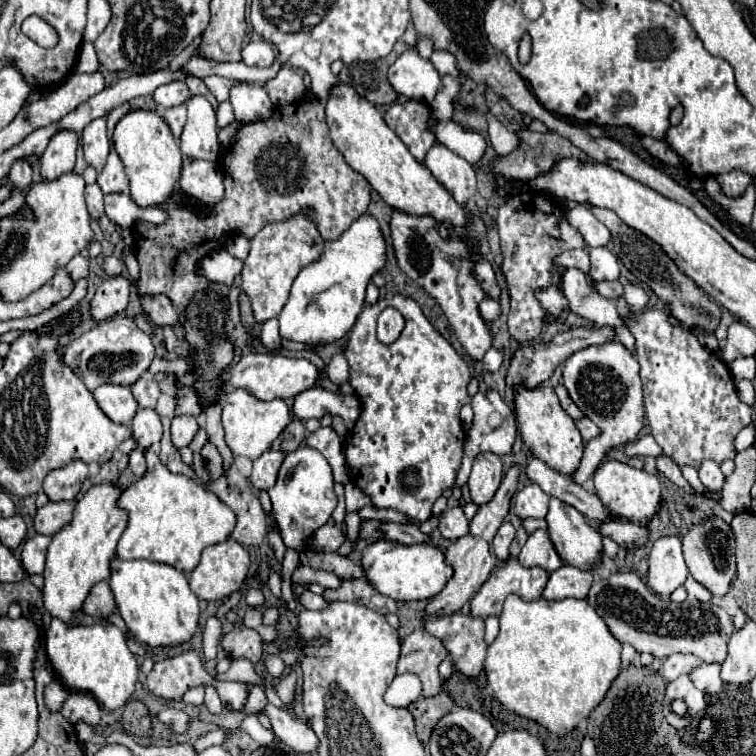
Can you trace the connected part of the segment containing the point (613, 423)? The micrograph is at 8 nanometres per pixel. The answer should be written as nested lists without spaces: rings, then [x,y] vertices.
[[[617,341],[603,345],[591,345],[575,351],[563,365],[563,385],[567,387],[575,405],[601,429],[601,435],[591,439],[585,447],[579,467],[571,473],[575,483],[585,483],[597,465],[603,461],[605,453],[613,447],[623,447],[633,441],[643,427],[643,389],[639,379],[637,357]]]

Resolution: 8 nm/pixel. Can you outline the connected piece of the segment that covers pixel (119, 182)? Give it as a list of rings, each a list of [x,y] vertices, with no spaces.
[[[111,149],[107,165],[97,175],[97,183],[103,193],[129,193],[129,181],[125,175],[125,167],[115,149]]]

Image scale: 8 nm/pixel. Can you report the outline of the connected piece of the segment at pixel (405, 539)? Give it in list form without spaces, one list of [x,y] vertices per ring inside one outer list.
[[[383,523],[381,531],[385,533],[385,539],[403,543],[403,545],[415,545],[415,543],[427,543],[431,535],[423,533],[417,525],[405,525],[405,523]]]

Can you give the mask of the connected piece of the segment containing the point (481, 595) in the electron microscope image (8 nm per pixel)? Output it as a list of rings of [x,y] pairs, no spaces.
[[[517,559],[495,567],[483,587],[471,599],[471,615],[487,619],[501,613],[507,595],[519,595],[523,601],[539,599],[549,573],[541,567],[523,567]]]

